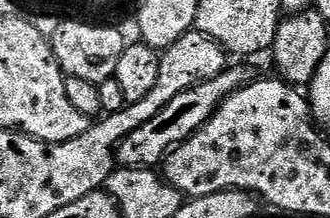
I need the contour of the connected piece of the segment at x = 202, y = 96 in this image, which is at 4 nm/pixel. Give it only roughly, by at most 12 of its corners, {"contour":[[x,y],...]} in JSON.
{"contour":[[223,70],[169,100],[115,150],[120,167],[155,168],[252,81]]}

